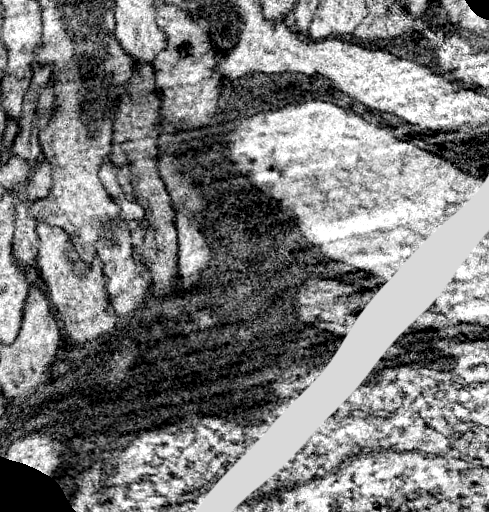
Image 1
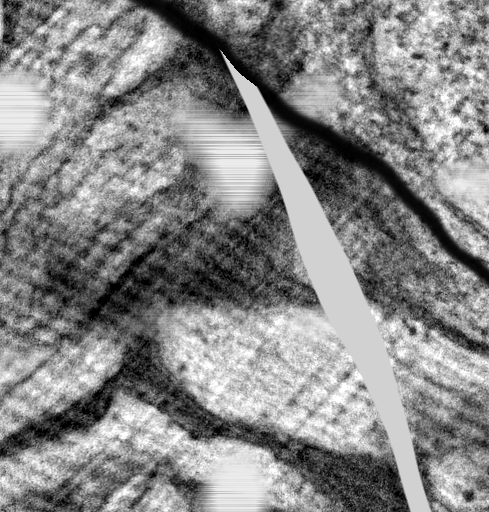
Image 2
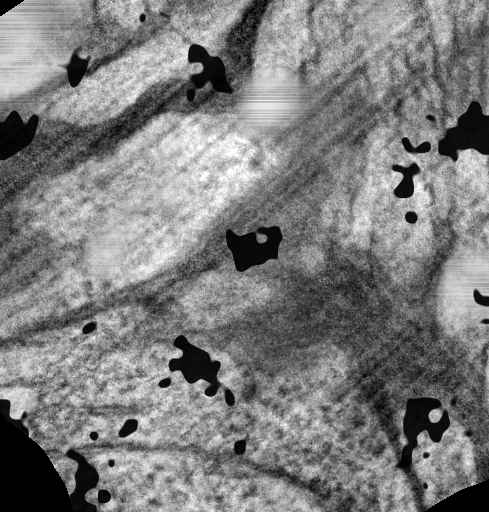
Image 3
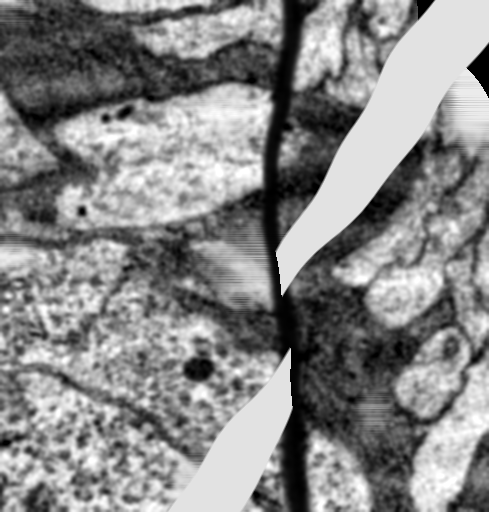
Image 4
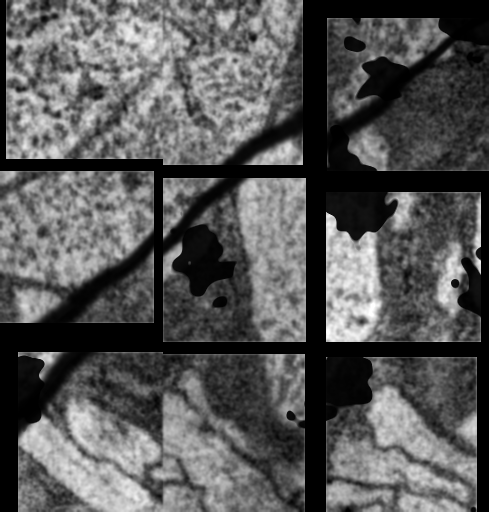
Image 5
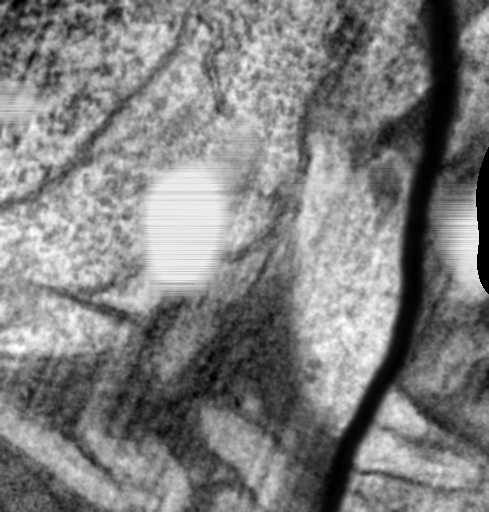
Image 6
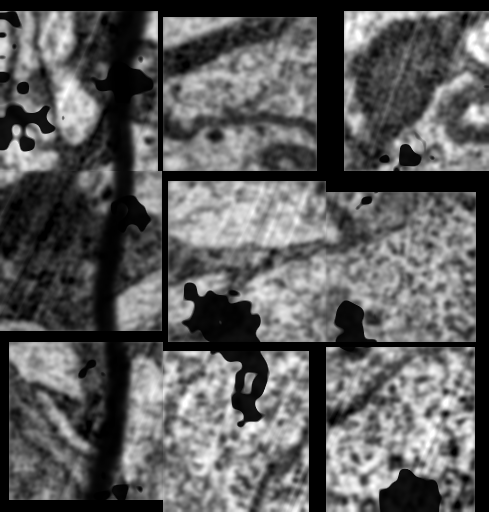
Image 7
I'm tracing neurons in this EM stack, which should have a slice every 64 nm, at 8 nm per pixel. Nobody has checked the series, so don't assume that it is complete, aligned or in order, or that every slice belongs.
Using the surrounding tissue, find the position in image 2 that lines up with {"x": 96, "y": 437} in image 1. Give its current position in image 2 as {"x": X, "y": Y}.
{"x": 275, "y": 35}

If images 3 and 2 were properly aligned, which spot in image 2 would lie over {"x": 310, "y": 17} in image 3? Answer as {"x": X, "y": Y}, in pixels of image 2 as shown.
{"x": 25, "y": 379}

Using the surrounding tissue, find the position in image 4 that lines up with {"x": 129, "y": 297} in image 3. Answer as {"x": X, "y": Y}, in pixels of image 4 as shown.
{"x": 116, "y": 236}

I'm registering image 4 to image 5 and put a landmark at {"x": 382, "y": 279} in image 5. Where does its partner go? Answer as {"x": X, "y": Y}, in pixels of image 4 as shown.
{"x": 229, "y": 86}

